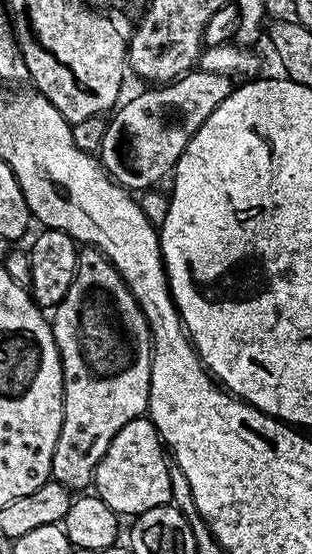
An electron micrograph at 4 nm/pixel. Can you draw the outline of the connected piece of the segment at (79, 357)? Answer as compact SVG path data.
M93 248L79 249L72 288L68 288L61 304L53 307L52 325L64 376L64 424L60 424L60 440L56 440L50 472L53 481L67 486L72 492L82 492L93 483L96 468L104 452L108 452L108 444L112 444L116 432L147 413L150 404L150 329L144 312L136 304L118 269Z

